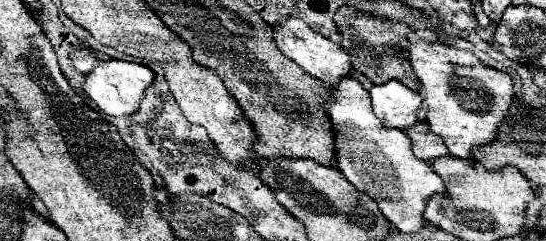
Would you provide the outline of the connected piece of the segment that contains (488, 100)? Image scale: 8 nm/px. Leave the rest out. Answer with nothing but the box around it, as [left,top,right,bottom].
[406,40,514,160]

